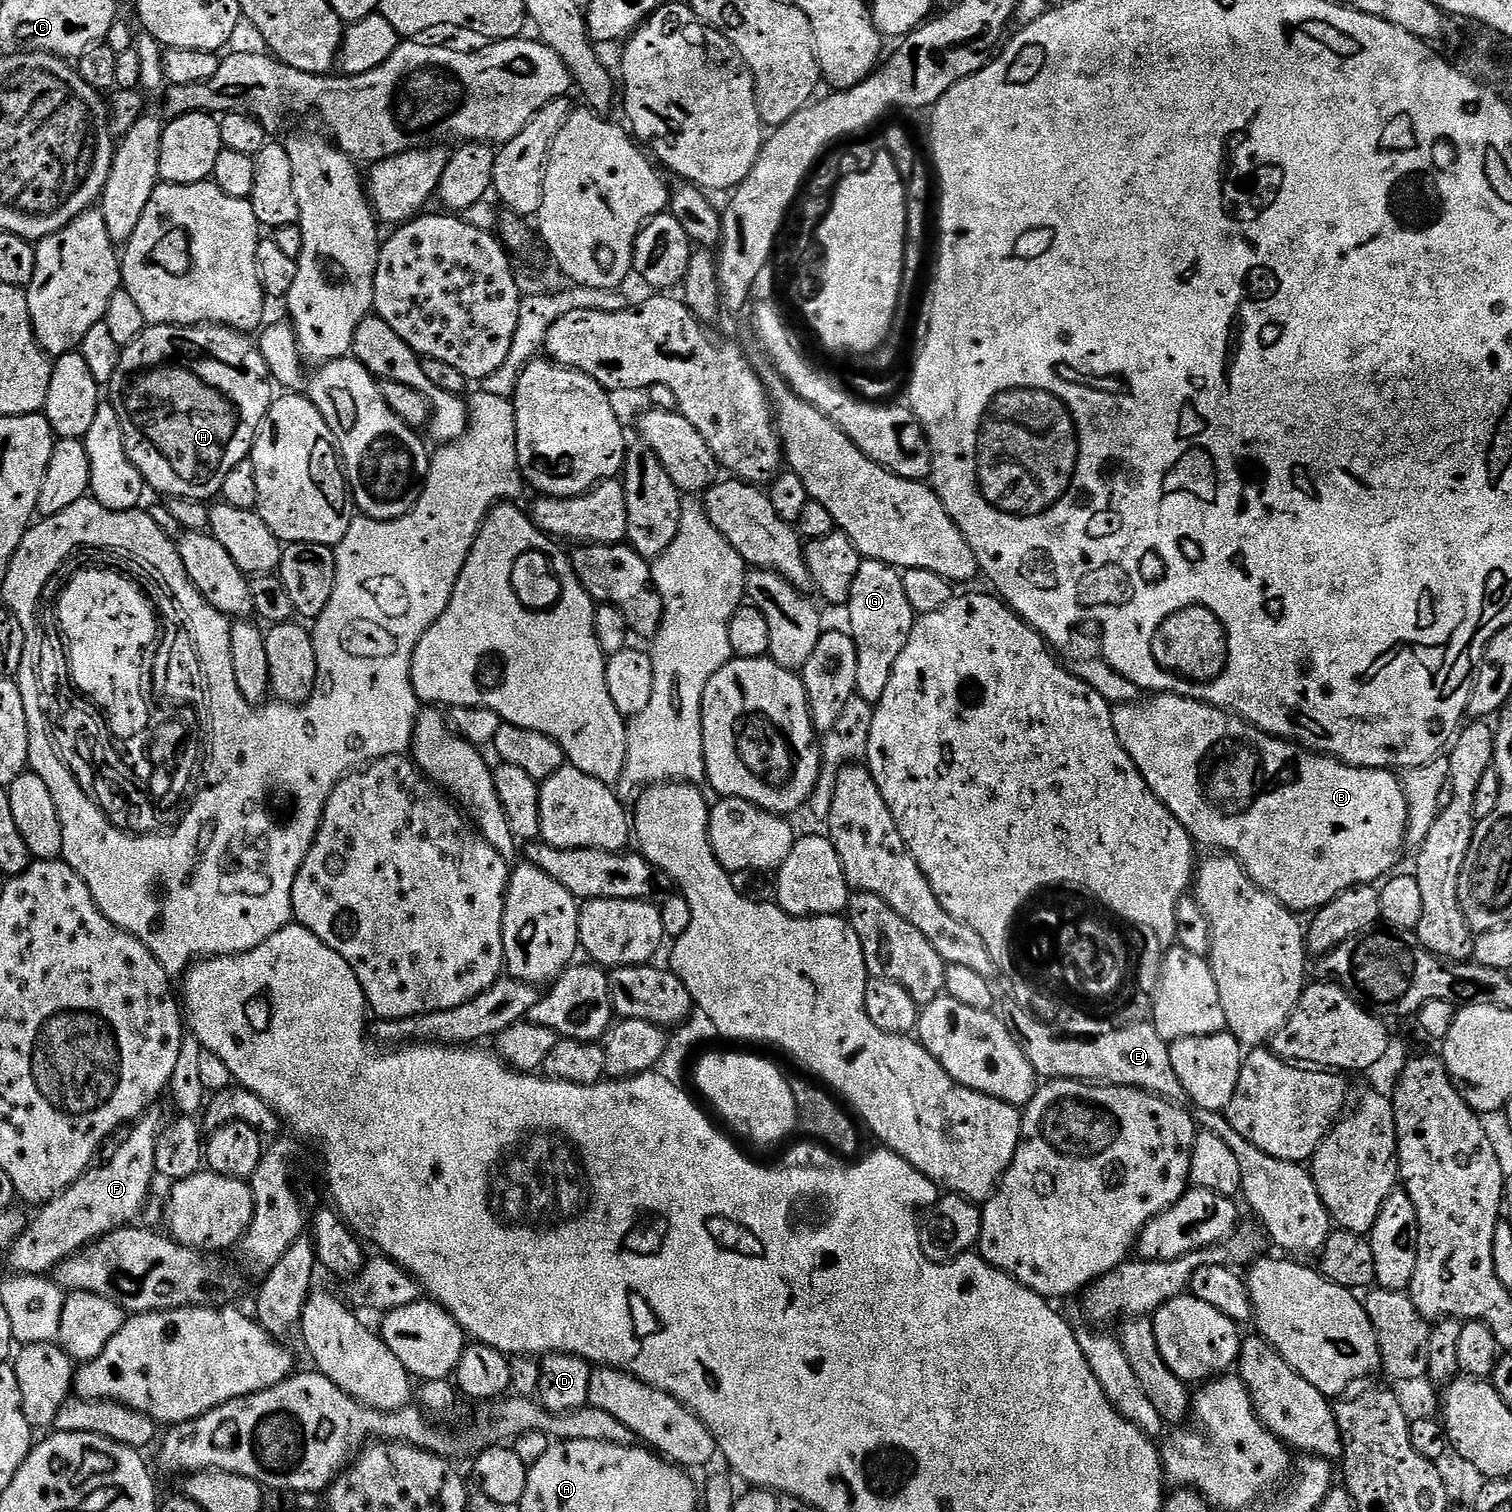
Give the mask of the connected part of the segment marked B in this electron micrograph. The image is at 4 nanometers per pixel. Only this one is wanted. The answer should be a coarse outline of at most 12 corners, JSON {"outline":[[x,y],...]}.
{"outline":[[1118,704],[1197,845],[1292,912],[1383,881],[1400,776],[1223,708]]}

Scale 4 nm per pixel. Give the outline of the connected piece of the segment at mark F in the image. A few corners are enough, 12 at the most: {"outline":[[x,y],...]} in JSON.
{"outline":[[156,1110],[27,1221],[13,1273],[42,1276],[131,1225],[156,1176]]}

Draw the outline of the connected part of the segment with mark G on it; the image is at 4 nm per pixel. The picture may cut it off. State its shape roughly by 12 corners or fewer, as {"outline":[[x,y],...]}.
{"outline":[[861,559],[846,628],[874,706],[918,619],[901,569]]}

